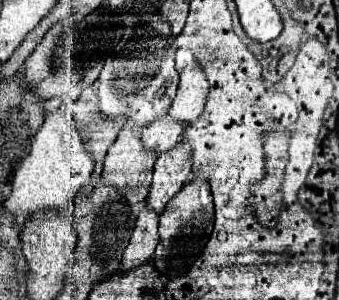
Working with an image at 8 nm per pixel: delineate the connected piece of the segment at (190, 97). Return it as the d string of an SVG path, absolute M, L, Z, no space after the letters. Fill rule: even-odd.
M177 51L175 69L179 73L179 89L169 109L169 117L181 121L183 125L191 125L203 111L209 83L199 61L189 51Z

